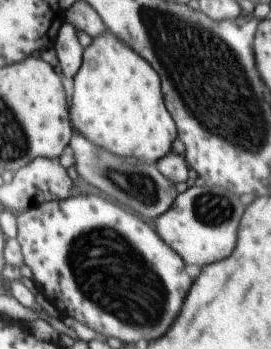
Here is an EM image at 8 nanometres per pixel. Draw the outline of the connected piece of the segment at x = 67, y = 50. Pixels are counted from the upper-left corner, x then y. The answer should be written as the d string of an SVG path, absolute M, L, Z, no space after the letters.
M69 20L55 33L53 48L57 54L66 82L73 82L74 76L82 71L86 50L79 42L77 27Z

